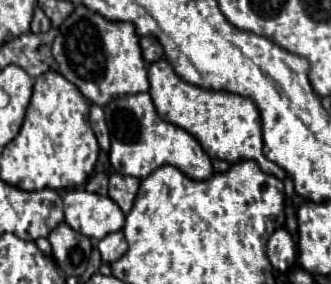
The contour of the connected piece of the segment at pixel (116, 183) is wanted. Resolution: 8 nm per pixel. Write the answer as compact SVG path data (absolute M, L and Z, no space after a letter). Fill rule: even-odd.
M113 174L109 178L109 198L119 204L123 214L127 214L133 206L135 194L139 190L139 180L123 174Z

